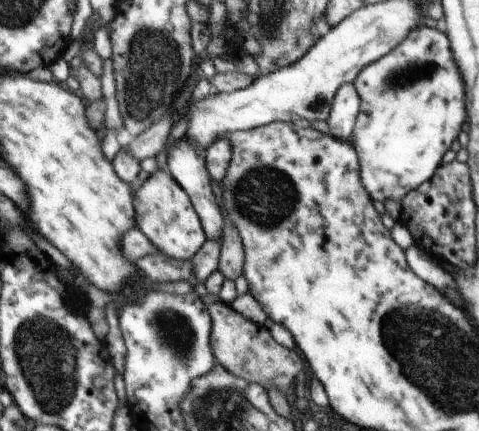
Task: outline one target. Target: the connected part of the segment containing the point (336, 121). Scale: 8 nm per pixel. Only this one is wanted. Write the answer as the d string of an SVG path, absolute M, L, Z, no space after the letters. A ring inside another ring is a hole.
M352 83L344 84L332 100L331 110L327 119L330 135L335 140L348 141L360 109L360 98Z

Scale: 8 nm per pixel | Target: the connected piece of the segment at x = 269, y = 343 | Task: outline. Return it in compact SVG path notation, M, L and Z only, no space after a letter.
M222 301L208 304L207 308L212 318L212 348L216 363L246 383L260 384L267 392L276 388L285 395L295 377L304 369L304 364L295 350L287 350L278 344L266 325L247 320Z

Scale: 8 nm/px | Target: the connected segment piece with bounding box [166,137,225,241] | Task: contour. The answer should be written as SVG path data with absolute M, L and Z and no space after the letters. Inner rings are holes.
M181 138L174 146L168 150L168 162L166 170L174 178L174 181L186 192L186 195L190 198L192 207L200 220L202 226L204 226L206 240L221 241L223 238L223 227L225 224L225 218L220 211L218 204L216 204L216 198L214 192L210 186L210 176L205 166L205 151L196 149L193 145L187 142L186 138Z

